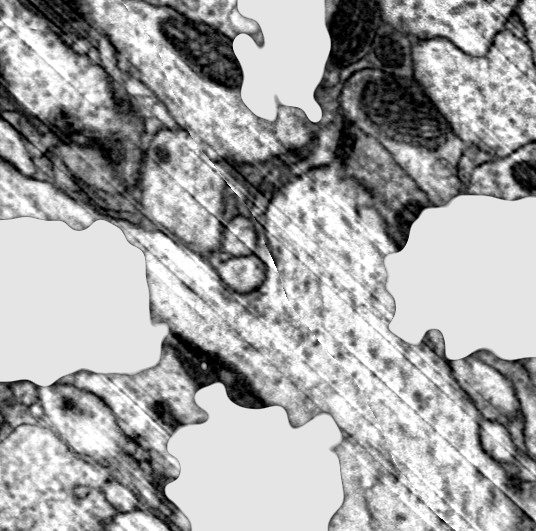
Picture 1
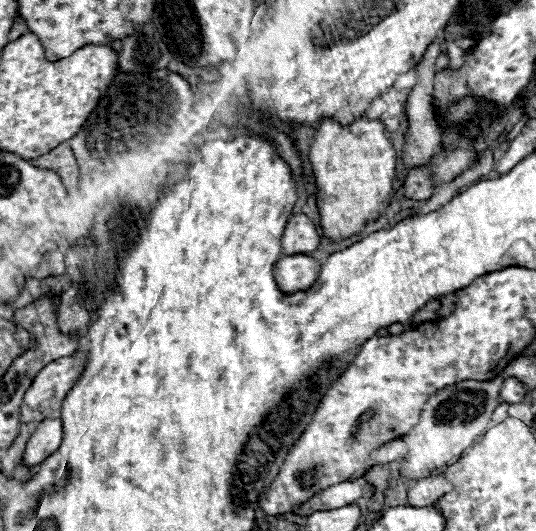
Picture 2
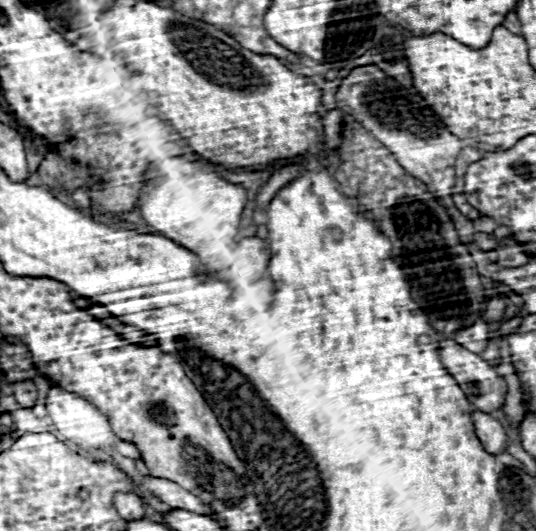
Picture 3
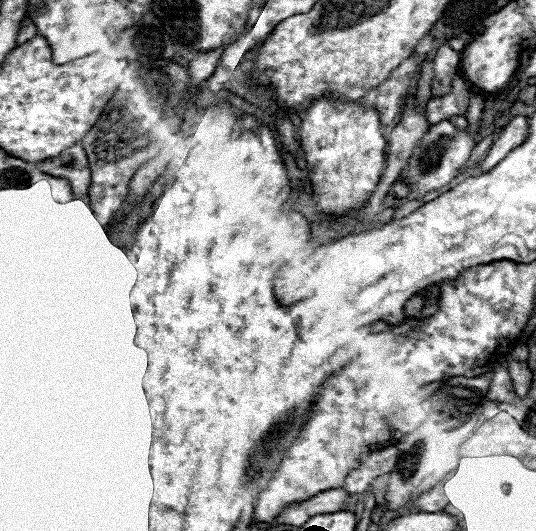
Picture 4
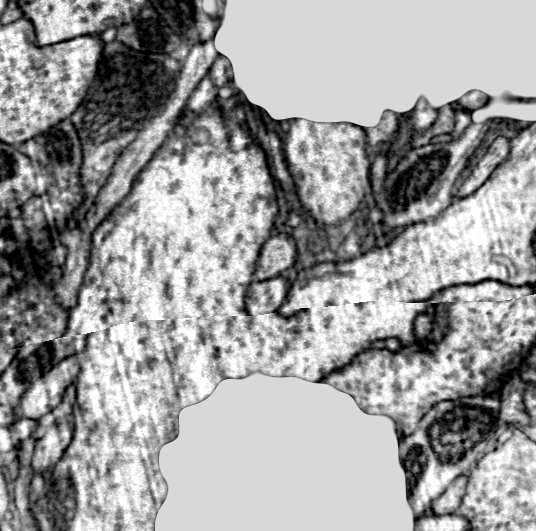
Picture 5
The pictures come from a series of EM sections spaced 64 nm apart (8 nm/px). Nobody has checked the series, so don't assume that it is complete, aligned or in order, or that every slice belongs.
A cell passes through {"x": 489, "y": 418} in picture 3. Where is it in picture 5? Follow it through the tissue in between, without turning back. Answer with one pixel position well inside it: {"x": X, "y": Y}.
{"x": 50, "y": 450}

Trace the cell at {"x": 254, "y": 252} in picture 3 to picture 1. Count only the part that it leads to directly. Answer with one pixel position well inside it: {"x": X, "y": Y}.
{"x": 238, "y": 236}

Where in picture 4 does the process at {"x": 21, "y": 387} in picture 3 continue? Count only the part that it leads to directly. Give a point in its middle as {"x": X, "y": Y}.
{"x": 501, "y": 390}

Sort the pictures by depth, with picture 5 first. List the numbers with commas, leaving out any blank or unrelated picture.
5, 4, 2, 1, 3

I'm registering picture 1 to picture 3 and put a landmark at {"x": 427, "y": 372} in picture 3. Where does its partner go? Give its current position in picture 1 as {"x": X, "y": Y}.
{"x": 430, "y": 376}

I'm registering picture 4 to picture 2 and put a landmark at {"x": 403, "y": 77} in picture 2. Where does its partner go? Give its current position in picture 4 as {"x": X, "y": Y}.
{"x": 394, "y": 73}

